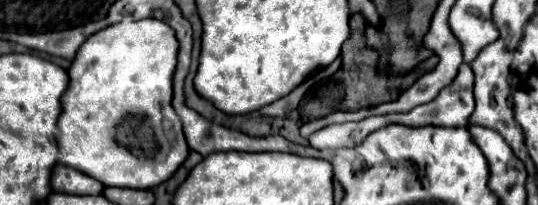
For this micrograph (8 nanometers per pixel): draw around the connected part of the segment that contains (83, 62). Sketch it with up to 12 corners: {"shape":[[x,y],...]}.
{"shape":[[158,19],[80,47],[60,163],[152,189],[190,151]]}

